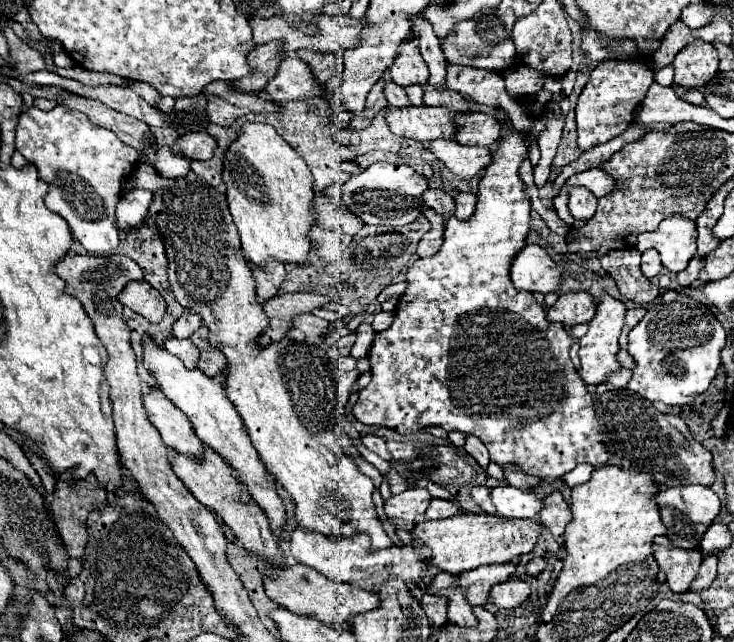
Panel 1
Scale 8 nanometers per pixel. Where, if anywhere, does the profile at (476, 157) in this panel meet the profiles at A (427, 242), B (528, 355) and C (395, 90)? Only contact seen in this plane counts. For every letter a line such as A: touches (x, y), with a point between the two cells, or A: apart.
A: apart
B: touches (489, 165)
C: apart

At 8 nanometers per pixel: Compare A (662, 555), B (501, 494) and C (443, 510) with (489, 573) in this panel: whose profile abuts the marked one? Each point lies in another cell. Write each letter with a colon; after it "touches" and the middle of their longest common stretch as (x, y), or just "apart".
A: apart
B: apart
C: apart

